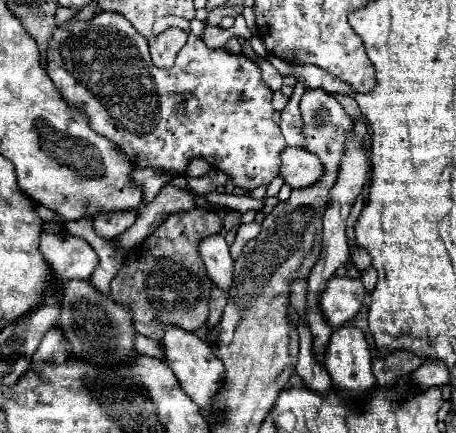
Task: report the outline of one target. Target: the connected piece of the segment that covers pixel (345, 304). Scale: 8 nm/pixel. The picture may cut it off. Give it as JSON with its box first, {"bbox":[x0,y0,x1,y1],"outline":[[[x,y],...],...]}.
{"bbox":[320,277,366,327],"outline":[[[332,277],[320,295],[320,311],[330,327],[340,327],[350,321],[362,307],[366,297],[360,279]]]}

